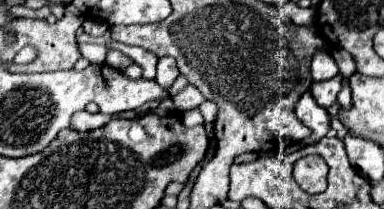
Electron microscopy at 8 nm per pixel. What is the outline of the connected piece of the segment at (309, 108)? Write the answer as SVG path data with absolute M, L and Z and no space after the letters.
M306 90L306 94L298 100L296 104L296 116L302 124L306 124L308 128L312 128L312 136L308 136L306 140L297 142L296 145L289 144L284 150L285 154L290 154L306 146L306 144L312 144L312 142L318 142L320 138L326 136L328 128L330 128L330 118L328 118L328 112L318 106L318 102L314 102L314 96L310 94L310 90Z

